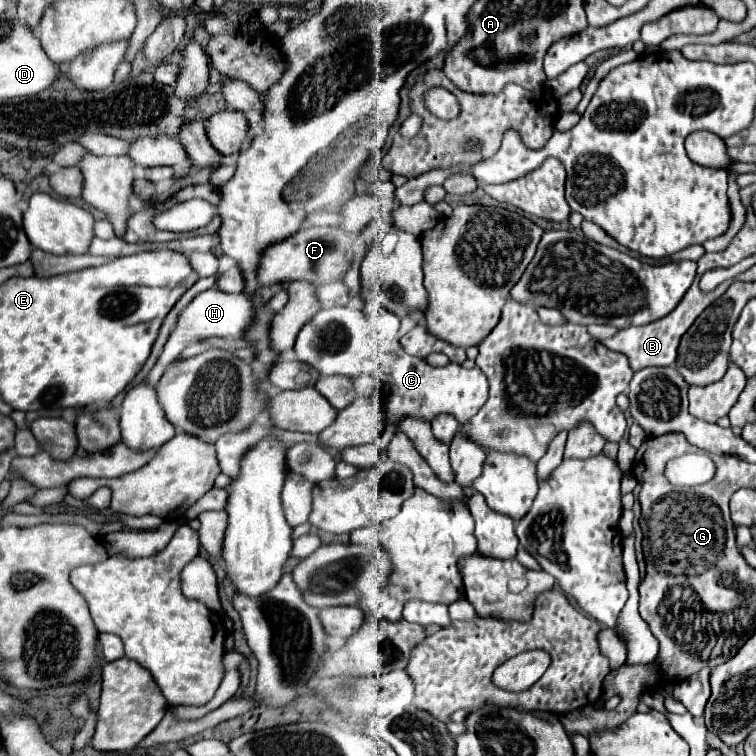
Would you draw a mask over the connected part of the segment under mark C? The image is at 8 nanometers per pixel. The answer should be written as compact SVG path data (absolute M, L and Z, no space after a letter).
M329 307L321 309L297 335L295 343L295 359L315 367L321 375L345 375L353 377L355 369L363 369L379 381L381 393L379 403L385 409L385 423L399 431L399 423L403 419L419 419L431 423L437 415L453 415L461 425L475 415L483 403L487 401L487 379L485 375L473 367L465 369L457 363L447 363L445 367L431 367L427 361L407 355L399 343L399 319L391 313L385 313L379 321L369 321L361 311L349 307Z

